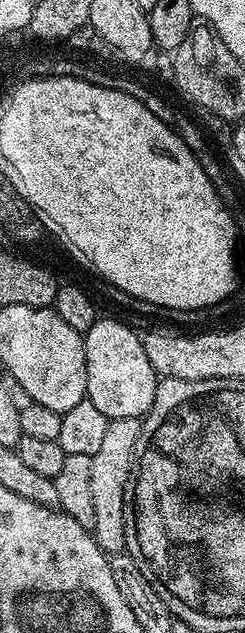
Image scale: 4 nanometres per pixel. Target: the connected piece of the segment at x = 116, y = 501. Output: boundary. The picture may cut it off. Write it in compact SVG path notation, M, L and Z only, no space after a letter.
M134 417L110 419L106 425L106 434L104 434L98 453L91 455L90 497L94 500L94 525L90 530L97 545L109 557L121 554L126 547L124 500L134 470L136 442L140 436L140 425L141 420Z

